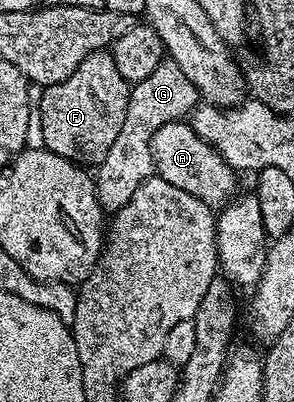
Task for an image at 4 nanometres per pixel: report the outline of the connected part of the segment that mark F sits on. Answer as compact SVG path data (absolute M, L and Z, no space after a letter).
M110 52L90 53L65 79L42 90L43 98L38 98L41 107L41 131L45 134L44 149L61 155L65 159L84 167L98 167L109 155L109 147L121 135L125 115L129 107L131 85L121 79L117 63L113 63Z

